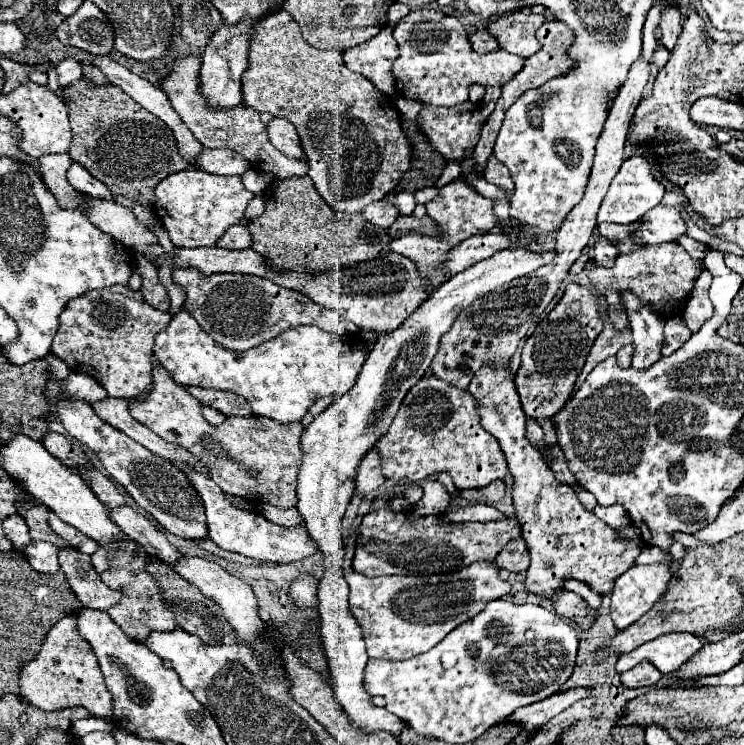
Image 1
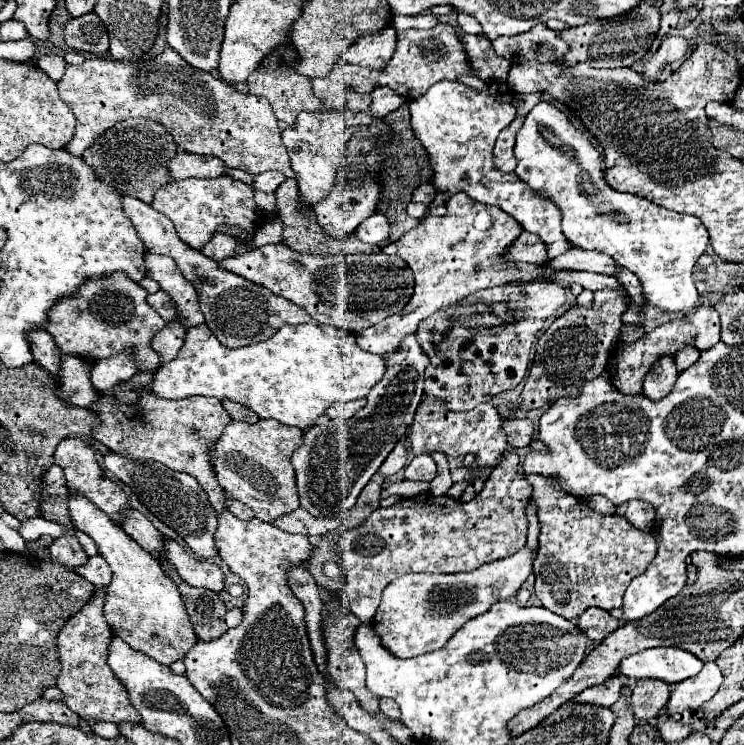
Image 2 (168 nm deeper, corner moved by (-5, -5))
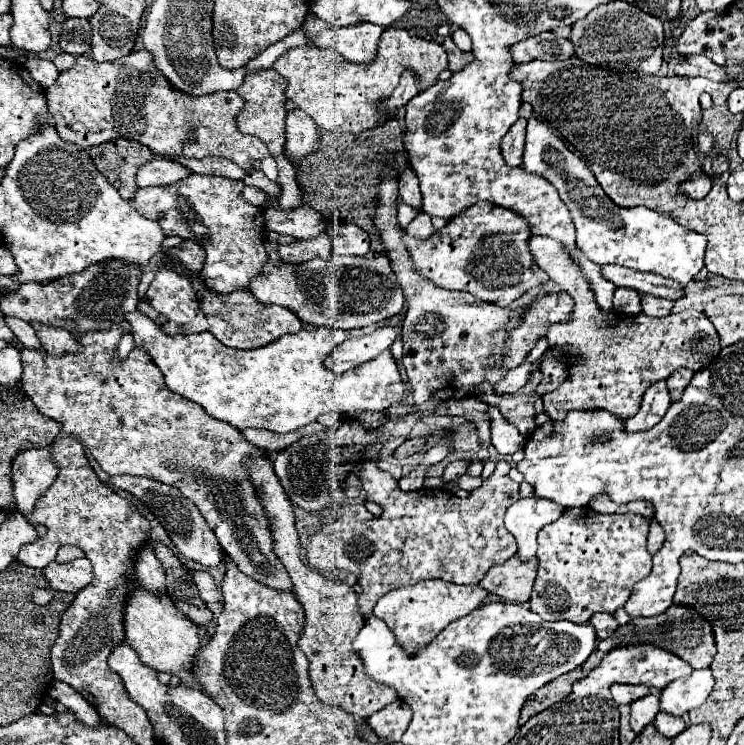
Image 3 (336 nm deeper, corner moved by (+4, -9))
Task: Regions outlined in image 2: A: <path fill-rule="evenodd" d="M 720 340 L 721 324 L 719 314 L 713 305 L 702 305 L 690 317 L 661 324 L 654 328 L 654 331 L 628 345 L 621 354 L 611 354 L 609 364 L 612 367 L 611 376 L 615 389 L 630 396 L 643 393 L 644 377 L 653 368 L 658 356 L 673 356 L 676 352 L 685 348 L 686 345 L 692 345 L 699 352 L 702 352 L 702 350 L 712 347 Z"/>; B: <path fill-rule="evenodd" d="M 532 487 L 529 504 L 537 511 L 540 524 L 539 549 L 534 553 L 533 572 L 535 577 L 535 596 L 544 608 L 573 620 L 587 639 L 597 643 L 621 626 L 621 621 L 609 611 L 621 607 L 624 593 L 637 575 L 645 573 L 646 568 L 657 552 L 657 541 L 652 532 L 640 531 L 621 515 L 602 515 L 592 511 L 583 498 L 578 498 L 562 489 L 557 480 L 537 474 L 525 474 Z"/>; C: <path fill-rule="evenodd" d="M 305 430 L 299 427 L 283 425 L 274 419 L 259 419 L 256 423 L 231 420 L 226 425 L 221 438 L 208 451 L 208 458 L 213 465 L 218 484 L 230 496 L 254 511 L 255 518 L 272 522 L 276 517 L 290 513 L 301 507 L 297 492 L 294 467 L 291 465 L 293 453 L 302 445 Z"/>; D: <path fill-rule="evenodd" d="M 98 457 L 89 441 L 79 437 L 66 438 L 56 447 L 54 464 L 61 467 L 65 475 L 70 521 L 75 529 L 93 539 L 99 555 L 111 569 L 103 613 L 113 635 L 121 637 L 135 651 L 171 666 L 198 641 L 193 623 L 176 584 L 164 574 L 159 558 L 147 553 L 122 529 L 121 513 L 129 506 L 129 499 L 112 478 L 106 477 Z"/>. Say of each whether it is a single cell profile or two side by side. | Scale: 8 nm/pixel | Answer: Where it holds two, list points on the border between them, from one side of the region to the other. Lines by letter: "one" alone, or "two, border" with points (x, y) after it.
A: one
B: two, border (608, 612), (600, 606), (589, 606), (574, 621)
C: one
D: two, border (67, 490), (80, 492), (110, 518), (120, 524)

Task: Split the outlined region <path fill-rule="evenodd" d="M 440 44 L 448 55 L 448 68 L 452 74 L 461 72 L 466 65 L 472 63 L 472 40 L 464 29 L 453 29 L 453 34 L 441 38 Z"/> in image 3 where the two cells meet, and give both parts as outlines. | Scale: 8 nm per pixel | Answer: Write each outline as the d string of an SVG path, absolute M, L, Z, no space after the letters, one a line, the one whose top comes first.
M453 29L453 34L450 35L454 41L454 45L464 52L472 52L472 40L467 31L464 29Z
M451 36L441 38L440 44L448 55L448 68L452 74L461 72L466 65L472 63L474 55L472 52L460 51Z

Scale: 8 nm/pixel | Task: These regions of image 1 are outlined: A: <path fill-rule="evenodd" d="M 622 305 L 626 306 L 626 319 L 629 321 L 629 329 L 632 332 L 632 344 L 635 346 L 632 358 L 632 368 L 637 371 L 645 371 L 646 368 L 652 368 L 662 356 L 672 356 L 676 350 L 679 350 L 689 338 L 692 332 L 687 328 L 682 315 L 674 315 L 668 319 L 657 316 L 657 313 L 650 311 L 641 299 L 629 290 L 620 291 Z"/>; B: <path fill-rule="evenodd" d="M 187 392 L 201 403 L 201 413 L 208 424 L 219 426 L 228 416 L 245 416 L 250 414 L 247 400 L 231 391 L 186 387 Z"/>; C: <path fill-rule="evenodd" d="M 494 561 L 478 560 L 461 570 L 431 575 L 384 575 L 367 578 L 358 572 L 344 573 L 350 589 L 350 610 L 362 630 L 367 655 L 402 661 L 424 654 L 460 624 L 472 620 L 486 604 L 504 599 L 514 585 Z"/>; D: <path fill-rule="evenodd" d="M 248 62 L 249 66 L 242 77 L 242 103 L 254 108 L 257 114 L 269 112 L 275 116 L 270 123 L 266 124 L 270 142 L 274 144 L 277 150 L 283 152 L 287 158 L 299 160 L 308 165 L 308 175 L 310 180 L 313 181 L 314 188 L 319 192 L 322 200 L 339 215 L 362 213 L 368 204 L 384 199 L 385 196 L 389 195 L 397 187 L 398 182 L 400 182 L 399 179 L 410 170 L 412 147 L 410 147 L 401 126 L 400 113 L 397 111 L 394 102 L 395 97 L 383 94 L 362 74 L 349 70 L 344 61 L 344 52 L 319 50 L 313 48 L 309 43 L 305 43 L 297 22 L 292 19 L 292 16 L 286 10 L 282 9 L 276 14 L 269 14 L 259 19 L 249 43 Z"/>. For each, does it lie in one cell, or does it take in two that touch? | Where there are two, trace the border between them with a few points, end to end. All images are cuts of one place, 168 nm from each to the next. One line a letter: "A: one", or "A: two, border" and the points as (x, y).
A: two, border (666, 319), (663, 327), (664, 341), (660, 349), (662, 355)
B: two, border (201, 403), (214, 407), (225, 417)
C: one
D: two, border (275, 117), (284, 117), (294, 126), (308, 164)

